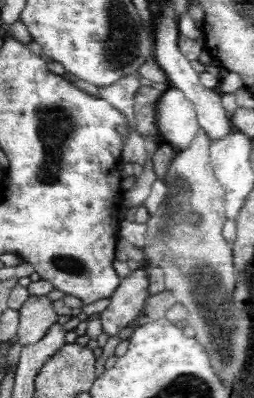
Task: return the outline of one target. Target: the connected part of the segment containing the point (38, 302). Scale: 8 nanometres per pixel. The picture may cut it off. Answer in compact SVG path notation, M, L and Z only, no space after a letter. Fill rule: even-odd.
M30 297L19 311L18 345L22 349L41 342L53 326L58 325L58 312L47 297Z

